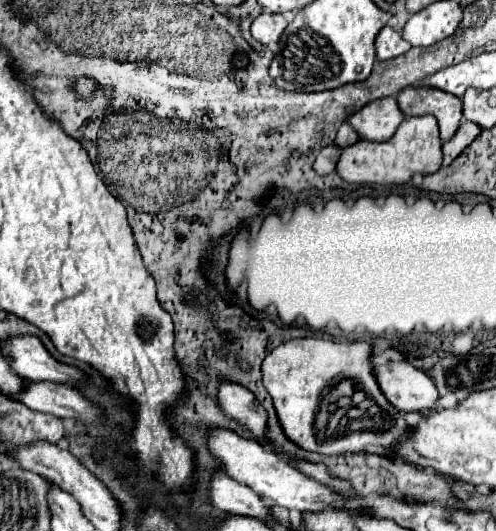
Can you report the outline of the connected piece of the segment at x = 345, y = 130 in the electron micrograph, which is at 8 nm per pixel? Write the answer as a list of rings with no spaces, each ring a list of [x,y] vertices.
[[[345,122],[345,124],[341,124],[341,128],[337,130],[337,138],[335,138],[335,144],[337,146],[341,146],[341,148],[345,148],[345,146],[351,146],[353,142],[357,142],[359,140],[359,136],[357,136],[357,132]]]

